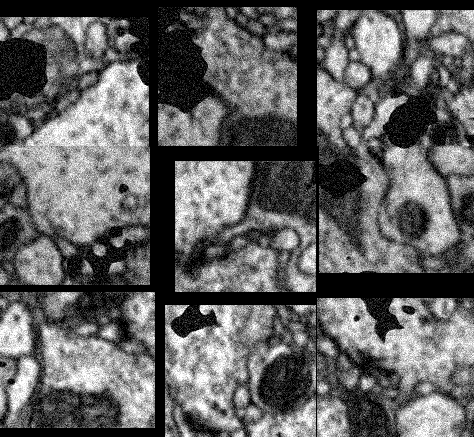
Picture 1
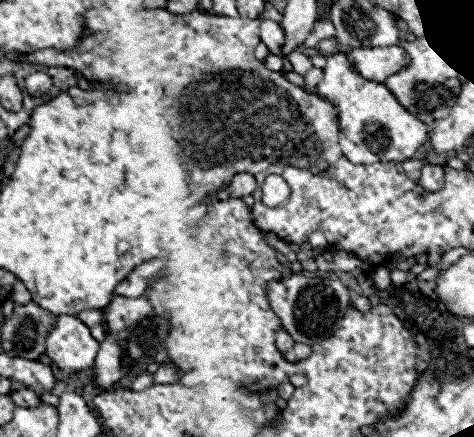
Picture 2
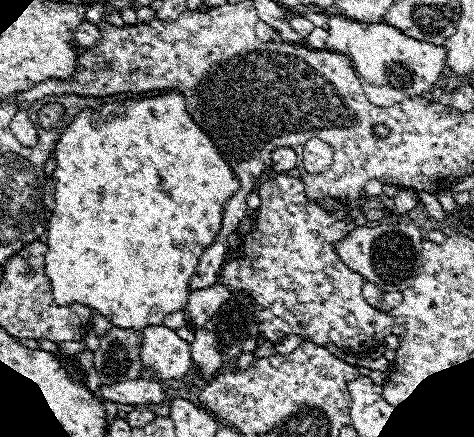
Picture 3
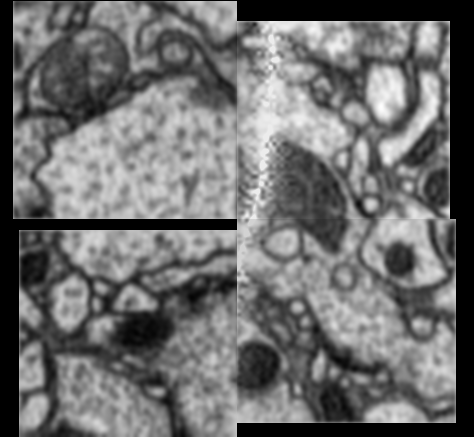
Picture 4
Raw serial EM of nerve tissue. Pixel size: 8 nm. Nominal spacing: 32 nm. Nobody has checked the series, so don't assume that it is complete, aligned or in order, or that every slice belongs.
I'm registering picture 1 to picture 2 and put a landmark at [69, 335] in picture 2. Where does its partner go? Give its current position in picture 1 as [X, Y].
[42, 256]

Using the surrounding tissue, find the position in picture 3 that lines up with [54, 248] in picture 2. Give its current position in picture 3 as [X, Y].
[117, 266]

